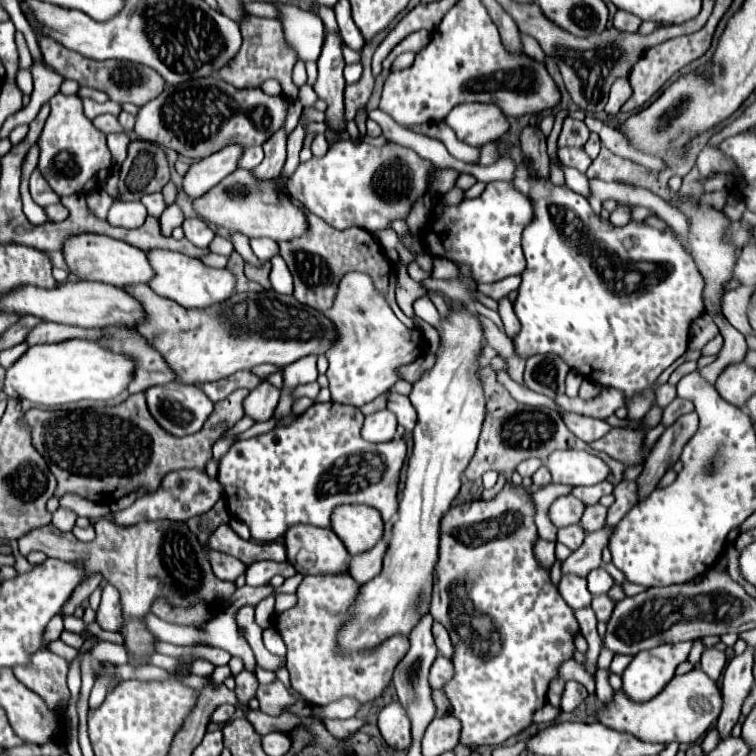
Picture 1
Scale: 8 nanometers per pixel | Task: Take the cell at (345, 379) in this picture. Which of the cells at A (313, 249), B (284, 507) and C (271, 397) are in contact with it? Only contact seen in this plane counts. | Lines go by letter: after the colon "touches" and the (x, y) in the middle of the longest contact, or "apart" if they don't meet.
A: touches (375, 290)
B: touches (345, 403)
C: apart

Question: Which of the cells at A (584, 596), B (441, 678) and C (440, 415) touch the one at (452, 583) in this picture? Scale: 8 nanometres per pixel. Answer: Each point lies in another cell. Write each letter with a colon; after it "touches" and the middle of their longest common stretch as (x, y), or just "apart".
A: touches (563, 598)
B: touches (453, 675)
C: touches (437, 557)

